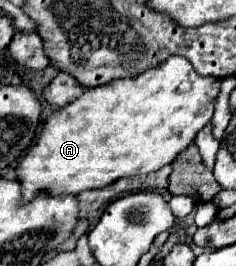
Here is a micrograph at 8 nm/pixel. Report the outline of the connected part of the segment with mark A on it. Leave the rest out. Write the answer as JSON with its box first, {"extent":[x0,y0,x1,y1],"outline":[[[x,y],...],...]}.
{"extent":[16,55,220,203],"outline":[[[174,55],[162,63],[162,67],[144,71],[134,79],[118,79],[106,87],[84,91],[78,99],[44,121],[34,147],[30,147],[26,157],[18,161],[16,179],[22,187],[22,203],[30,203],[40,195],[76,195],[86,189],[100,189],[120,177],[146,175],[172,163],[176,155],[194,141],[196,131],[212,119],[218,89],[220,79],[200,77],[188,59]]]}

